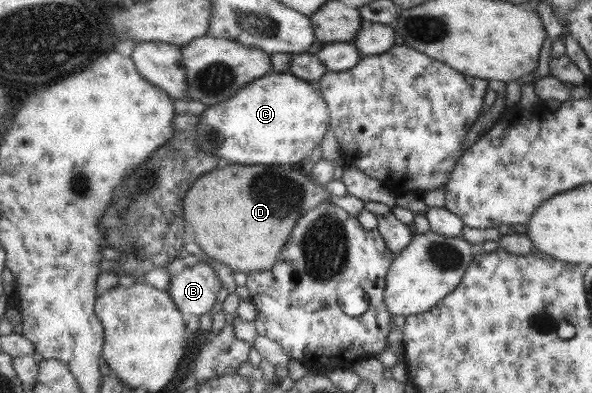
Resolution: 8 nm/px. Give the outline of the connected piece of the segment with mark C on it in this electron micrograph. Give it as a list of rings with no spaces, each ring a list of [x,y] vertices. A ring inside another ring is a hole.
[[[266,73],[262,77],[247,83],[244,87],[238,89],[229,98],[222,100],[220,103],[208,106],[208,109],[204,109],[200,113],[200,119],[197,119],[197,124],[195,127],[195,149],[199,151],[200,154],[210,156],[213,154],[218,159],[226,159],[228,163],[238,163],[238,165],[282,165],[282,163],[298,163],[306,155],[309,155],[310,151],[314,149],[316,145],[320,145],[320,140],[322,135],[326,134],[329,127],[328,114],[326,114],[326,104],[323,103],[320,94],[317,92],[317,88],[311,87],[312,83],[304,81],[303,79],[298,79],[290,73]]]

